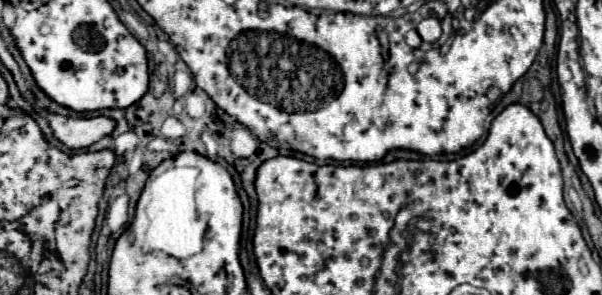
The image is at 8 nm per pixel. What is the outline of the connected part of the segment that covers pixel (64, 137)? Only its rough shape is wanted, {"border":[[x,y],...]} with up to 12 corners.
{"border":[[41,109],[69,149],[97,143],[115,129],[109,117],[65,117]]}

